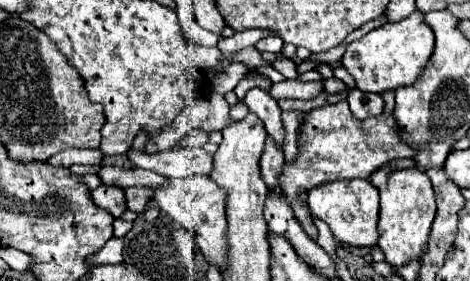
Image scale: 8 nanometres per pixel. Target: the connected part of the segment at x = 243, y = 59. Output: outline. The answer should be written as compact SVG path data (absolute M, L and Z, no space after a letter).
M245 48L245 50L237 52L237 54L233 54L231 60L233 60L233 62L241 62L241 64L245 64L245 66L251 68L251 70L261 68L261 66L269 66L269 62L261 58L261 54L259 54L257 48Z

